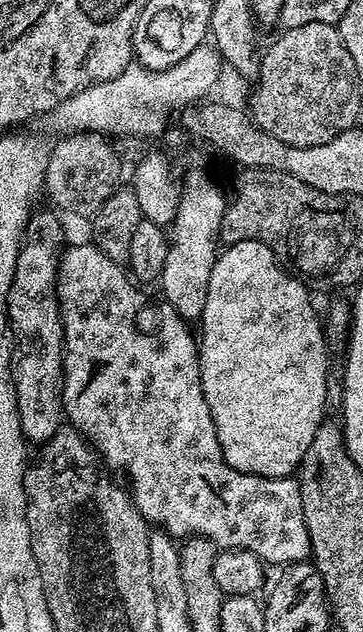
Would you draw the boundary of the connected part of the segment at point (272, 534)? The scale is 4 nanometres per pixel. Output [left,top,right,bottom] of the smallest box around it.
[57,244,311,564]

